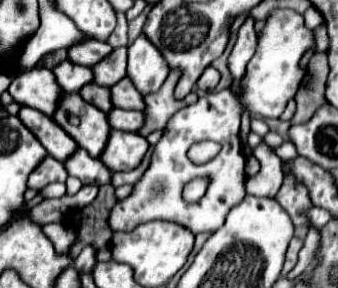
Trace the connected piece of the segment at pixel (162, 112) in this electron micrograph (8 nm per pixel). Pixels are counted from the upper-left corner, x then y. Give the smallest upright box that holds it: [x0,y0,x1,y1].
[140,69,198,137]

